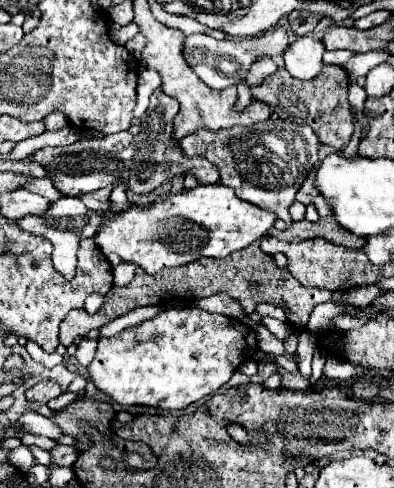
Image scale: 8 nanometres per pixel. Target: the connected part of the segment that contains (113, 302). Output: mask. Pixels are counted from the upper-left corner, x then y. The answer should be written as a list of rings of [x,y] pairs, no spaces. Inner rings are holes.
[[[251,243],[251,247],[245,247],[243,251],[229,255],[227,259],[199,259],[195,263],[183,265],[175,271],[161,271],[159,275],[147,275],[143,269],[135,271],[135,277],[129,285],[125,285],[123,291],[109,291],[107,301],[101,305],[101,308],[93,317],[87,315],[83,309],[75,309],[63,319],[61,329],[59,329],[59,343],[65,347],[73,343],[73,339],[81,337],[81,333],[87,329],[99,329],[105,325],[105,317],[108,322],[127,314],[127,311],[143,305],[161,305],[163,301],[199,301],[217,293],[225,293],[231,299],[239,301],[245,305],[245,313],[253,313],[255,307],[260,303],[270,303],[279,305],[285,309],[287,323],[299,334],[309,319],[309,313],[313,311],[315,305],[331,301],[333,293],[329,290],[318,288],[301,287],[297,280],[289,275],[287,269],[279,269],[273,261],[271,255],[265,255],[259,251],[259,243]],[[259,283],[259,293],[251,293],[251,285]]]

